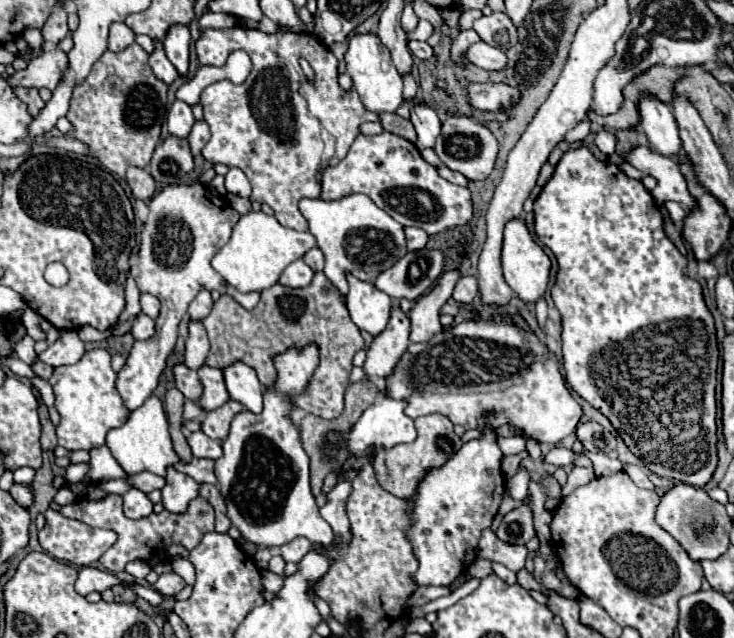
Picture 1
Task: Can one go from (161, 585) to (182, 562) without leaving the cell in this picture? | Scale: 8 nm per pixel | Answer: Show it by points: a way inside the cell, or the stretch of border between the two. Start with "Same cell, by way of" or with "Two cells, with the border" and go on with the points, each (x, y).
Two cells, with the border (172, 571), (180, 575), (180, 577), (182, 577), (182, 579), (184, 579), (184, 581), (187, 584)

